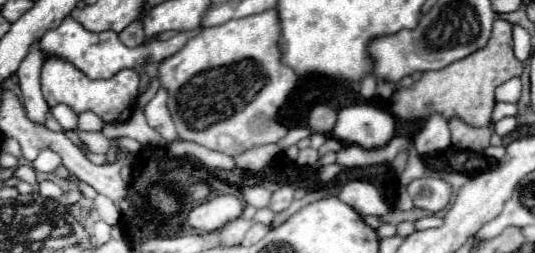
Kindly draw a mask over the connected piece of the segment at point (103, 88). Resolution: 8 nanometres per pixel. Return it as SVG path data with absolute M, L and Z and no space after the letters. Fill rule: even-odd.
M45 57L41 67L41 91L49 107L65 103L73 107L77 113L93 111L109 125L125 123L131 117L131 111L137 101L137 87L139 87L139 75L135 69L123 69L115 73L111 79L89 79L81 69L75 65L69 65L69 61L61 57Z

